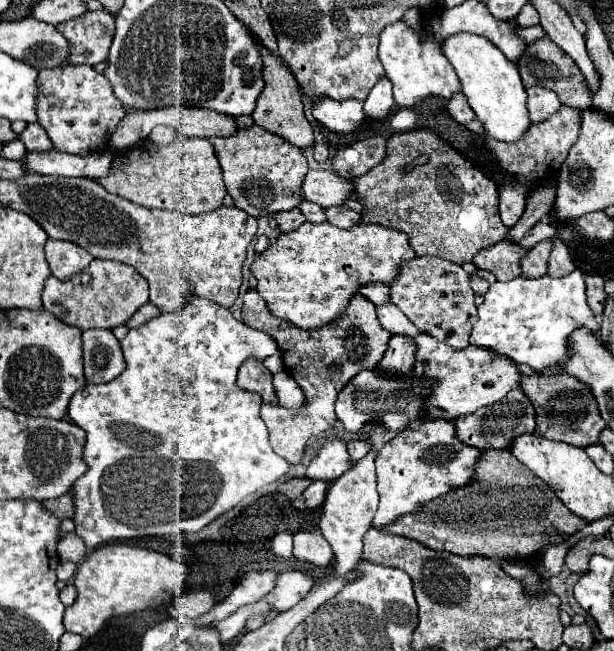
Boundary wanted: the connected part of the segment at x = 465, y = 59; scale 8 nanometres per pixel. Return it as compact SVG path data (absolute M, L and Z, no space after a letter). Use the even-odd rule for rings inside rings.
M458 32L444 38L440 48L442 54L448 58L448 62L452 64L454 72L458 74L462 94L468 98L470 108L476 112L486 132L492 138L504 142L514 142L522 138L522 134L532 122L528 118L528 108L526 108L526 88L520 80L516 64L510 62L502 54L502 50L494 46L488 38L470 32Z

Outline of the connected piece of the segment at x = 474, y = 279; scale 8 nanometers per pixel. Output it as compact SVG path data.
M472 272L472 274L470 274L470 286L472 286L474 294L482 294L482 296L484 296L484 294L488 292L488 286L490 286L490 284L488 284L484 278L480 278L476 272Z

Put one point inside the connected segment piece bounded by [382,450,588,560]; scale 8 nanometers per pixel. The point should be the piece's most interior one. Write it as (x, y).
(502, 512)

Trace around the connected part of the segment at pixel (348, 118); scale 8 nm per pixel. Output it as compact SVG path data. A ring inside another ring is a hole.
M316 96L312 100L312 116L326 128L338 134L350 134L364 120L364 102L360 100L332 100L328 96Z

